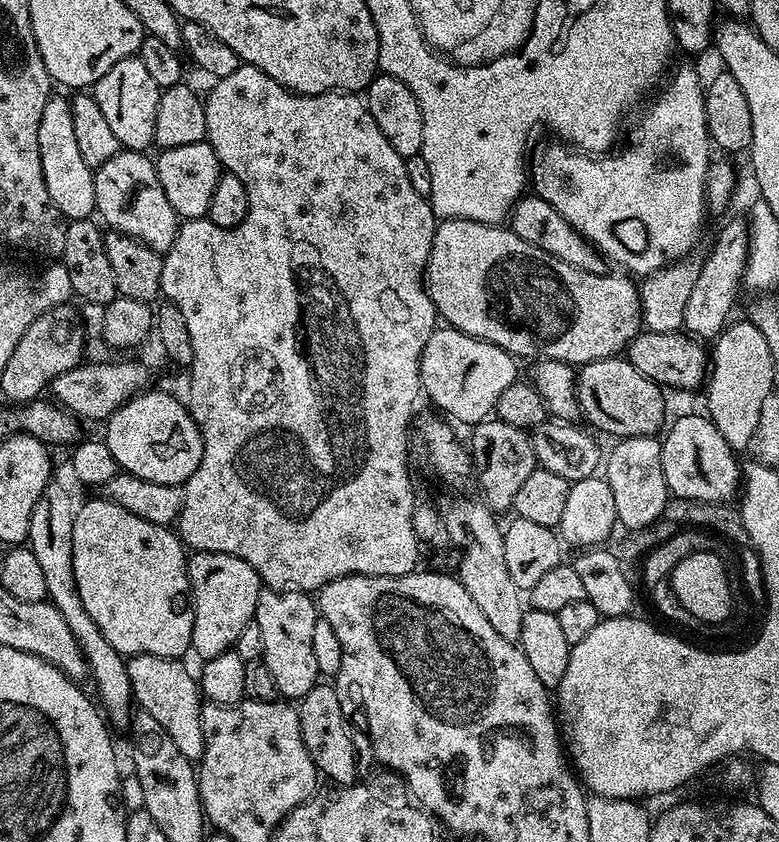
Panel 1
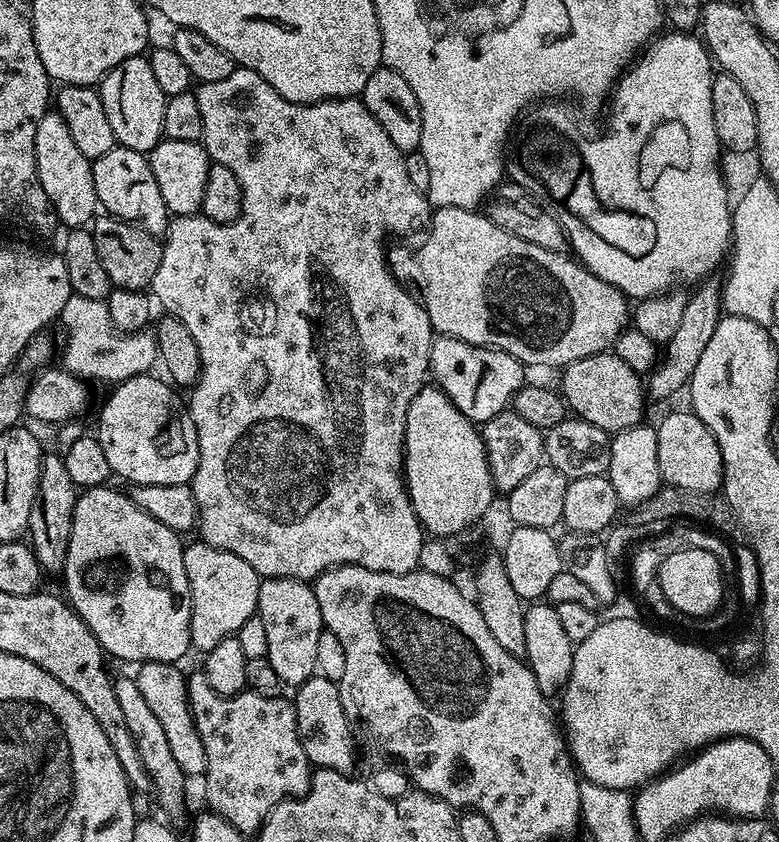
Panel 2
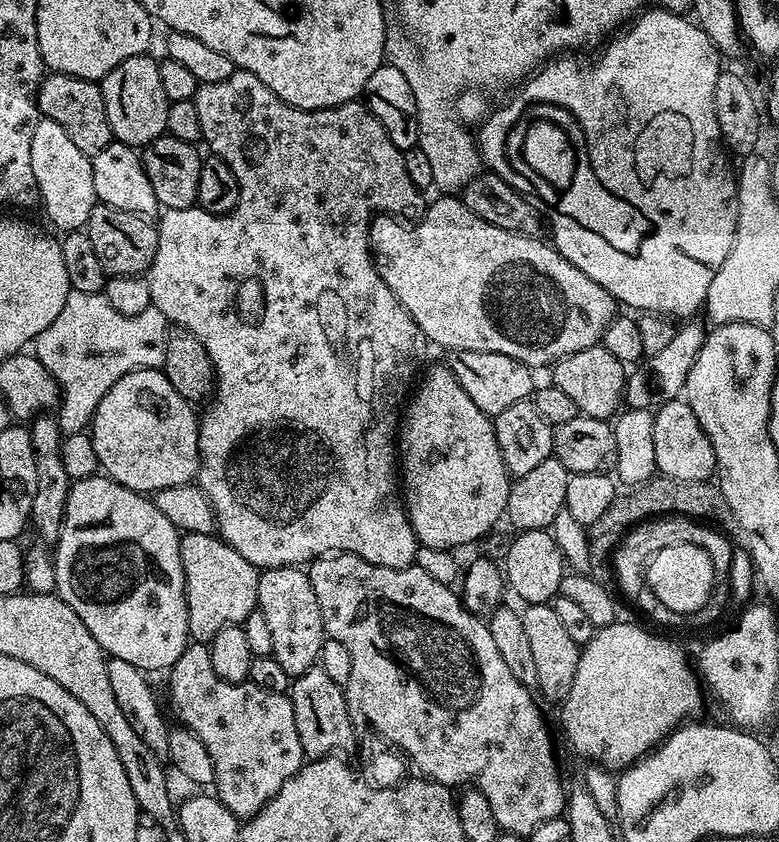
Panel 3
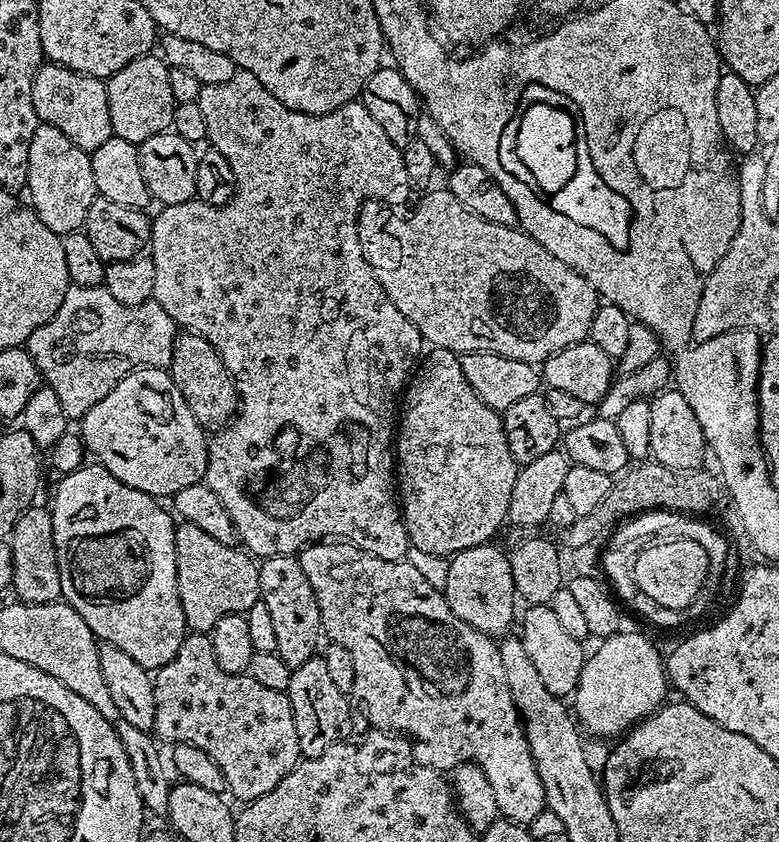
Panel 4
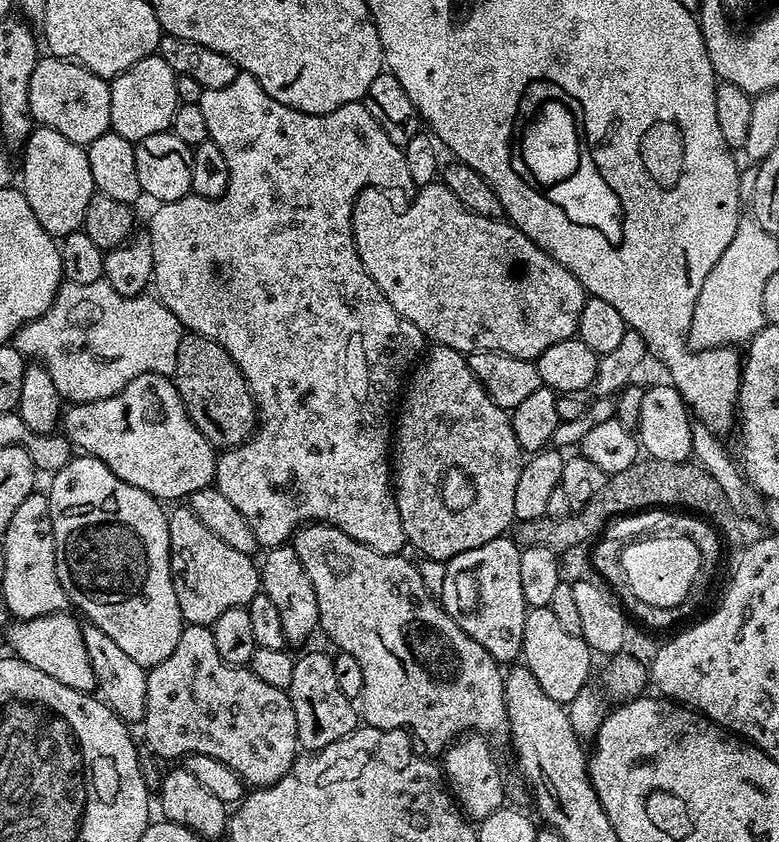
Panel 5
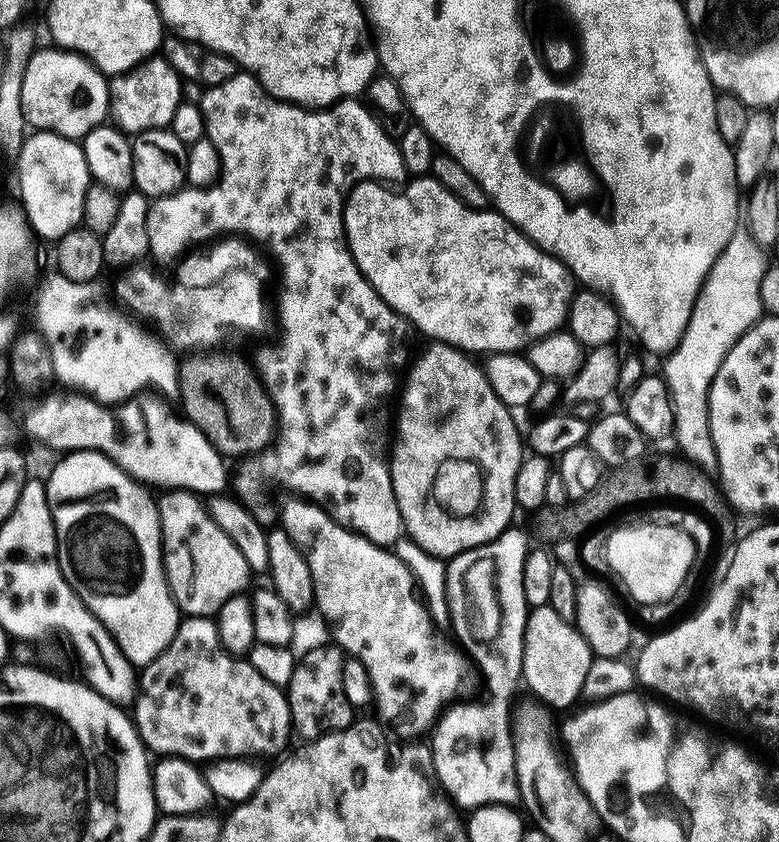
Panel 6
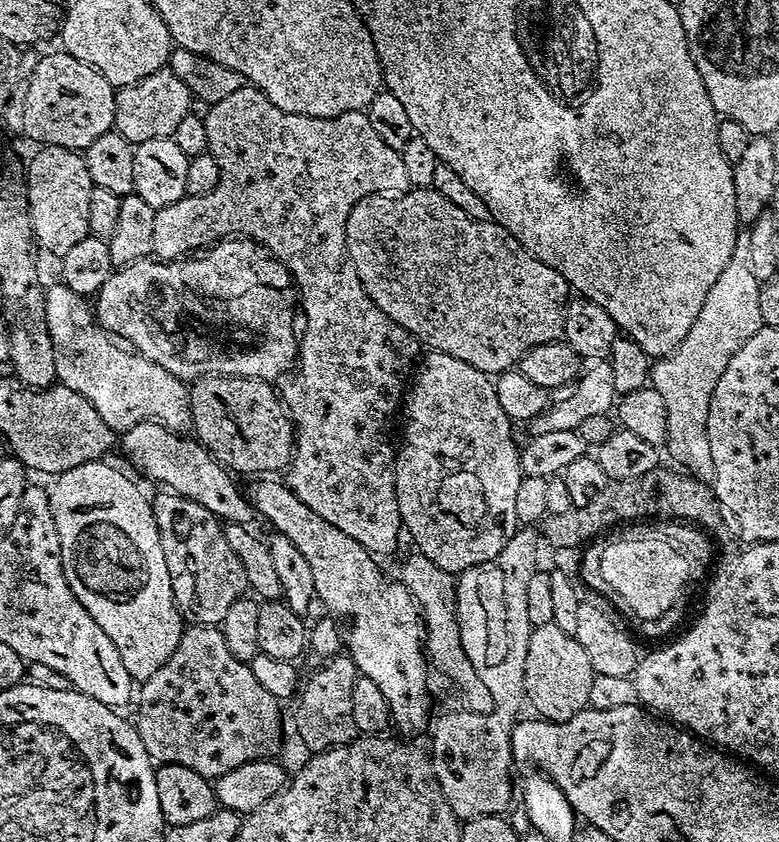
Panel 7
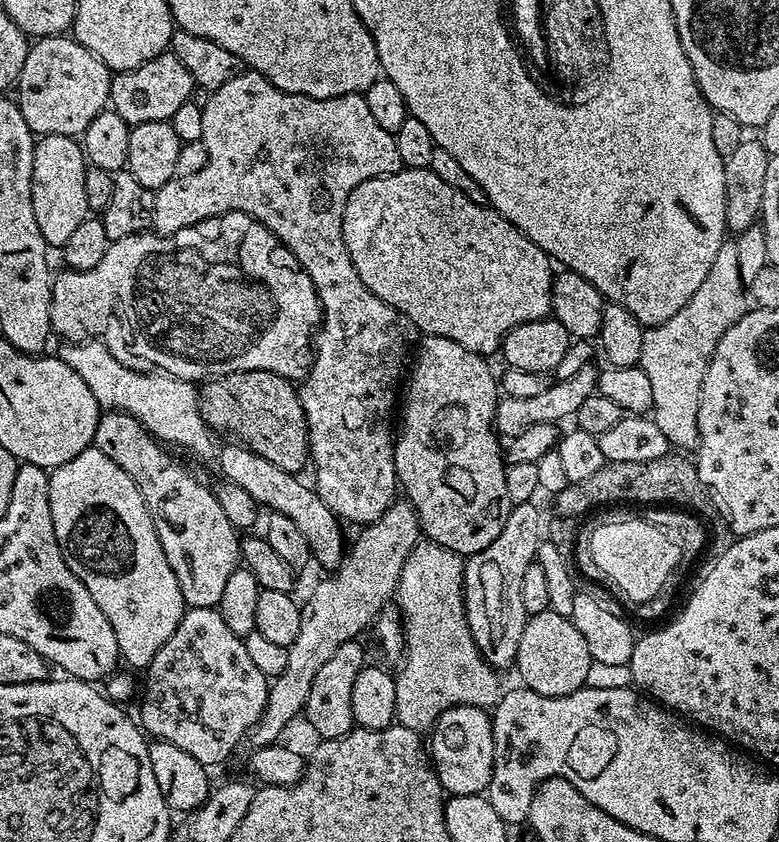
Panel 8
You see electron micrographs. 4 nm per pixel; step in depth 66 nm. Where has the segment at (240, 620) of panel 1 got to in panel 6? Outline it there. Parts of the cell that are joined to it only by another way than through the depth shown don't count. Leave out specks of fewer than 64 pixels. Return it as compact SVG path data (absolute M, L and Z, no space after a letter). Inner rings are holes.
M168 490L163 493L164 497L159 497L156 509L160 515L160 547L164 549L164 573L168 579L168 588L172 591L174 602L180 607L181 613L185 617L190 616L206 616L215 617L218 610L222 610L222 606L226 606L226 602L230 602L230 598L241 595L245 591L244 587L248 584L250 573L248 571L248 563L246 558L242 558L242 553L238 551L238 546L234 546L234 542L230 542L228 535L222 530L222 526L218 526L218 522L214 522L214 518L210 518L205 501L201 499L195 492L186 492L183 490Z

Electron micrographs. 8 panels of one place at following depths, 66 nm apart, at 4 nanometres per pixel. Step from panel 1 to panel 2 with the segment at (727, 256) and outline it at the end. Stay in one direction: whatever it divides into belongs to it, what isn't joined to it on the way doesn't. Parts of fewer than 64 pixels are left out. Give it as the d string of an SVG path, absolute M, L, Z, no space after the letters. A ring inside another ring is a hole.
M705 278L695 285L696 293L693 291L689 295L686 310L682 310L682 323L678 326L674 338L668 340L662 352L662 359L647 373L646 392L651 399L653 396L656 400L668 400L680 387L681 391L691 381L694 366L698 366L698 358L702 358L702 350L706 350L722 315L721 287L721 281L716 278Z

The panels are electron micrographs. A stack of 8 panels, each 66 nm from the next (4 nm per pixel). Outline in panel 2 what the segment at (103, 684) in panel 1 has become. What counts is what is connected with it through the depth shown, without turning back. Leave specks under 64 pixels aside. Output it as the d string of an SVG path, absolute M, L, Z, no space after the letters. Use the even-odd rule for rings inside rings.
M45 451L40 457L40 477L34 506L30 510L27 535L40 567L45 573L63 573L66 550L70 550L70 526L74 522L74 506L78 489L66 471L66 462L59 451ZM32 536L32 537L31 537Z

